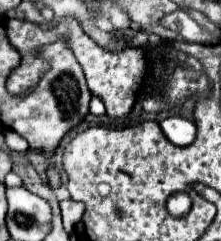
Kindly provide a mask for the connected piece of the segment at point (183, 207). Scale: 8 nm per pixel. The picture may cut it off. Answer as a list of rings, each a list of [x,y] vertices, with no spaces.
[[[174,193],[168,199],[168,213],[172,213],[174,217],[182,217],[190,211],[192,207],[192,199],[186,193]]]

